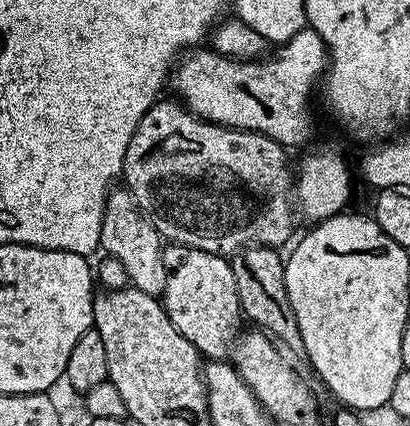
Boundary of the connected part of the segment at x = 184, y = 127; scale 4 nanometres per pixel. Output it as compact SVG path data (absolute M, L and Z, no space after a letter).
M158 99L143 115L143 119L139 119L139 127L135 127L135 135L131 135L131 143L127 143L127 151L121 164L121 177L123 182L125 181L124 188L129 191L153 228L158 230L166 242L195 247L199 251L208 253L217 253L226 259L254 245L281 247L281 244L293 233L293 221L289 216L295 213L294 206L291 204L291 165L289 169L289 157L285 154L288 153L286 146L280 145L275 139L262 133L253 133L250 129L231 129L228 125L214 125L213 122L204 121L202 117L186 109L180 100L165 100Z

